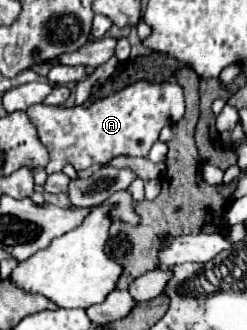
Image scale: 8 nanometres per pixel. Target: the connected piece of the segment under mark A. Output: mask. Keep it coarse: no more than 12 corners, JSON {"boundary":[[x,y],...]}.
{"boundary":[[142,80],[88,108],[34,104],[46,172],[148,156],[182,120],[180,84]]}

